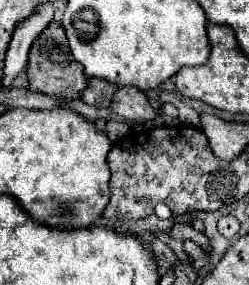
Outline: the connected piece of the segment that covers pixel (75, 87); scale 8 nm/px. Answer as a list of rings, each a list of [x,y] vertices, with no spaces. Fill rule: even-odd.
[[[50,22],[48,28],[34,40],[34,44],[30,48],[30,58],[28,58],[30,90],[38,90],[44,94],[54,94],[54,96],[64,96],[68,100],[76,100],[76,98],[80,98],[80,94],[88,82],[88,78],[82,72],[84,72],[82,66],[70,54],[64,28],[60,26],[60,22]]]

